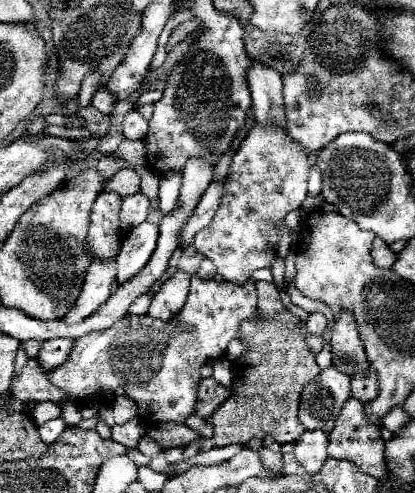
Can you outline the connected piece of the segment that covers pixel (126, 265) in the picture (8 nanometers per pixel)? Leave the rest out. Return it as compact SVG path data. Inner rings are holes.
M144 221L144 225L134 227L132 231L126 233L124 241L122 241L122 249L118 253L118 283L128 281L130 277L134 277L152 257L154 249L156 249L156 241L158 241L158 225Z

